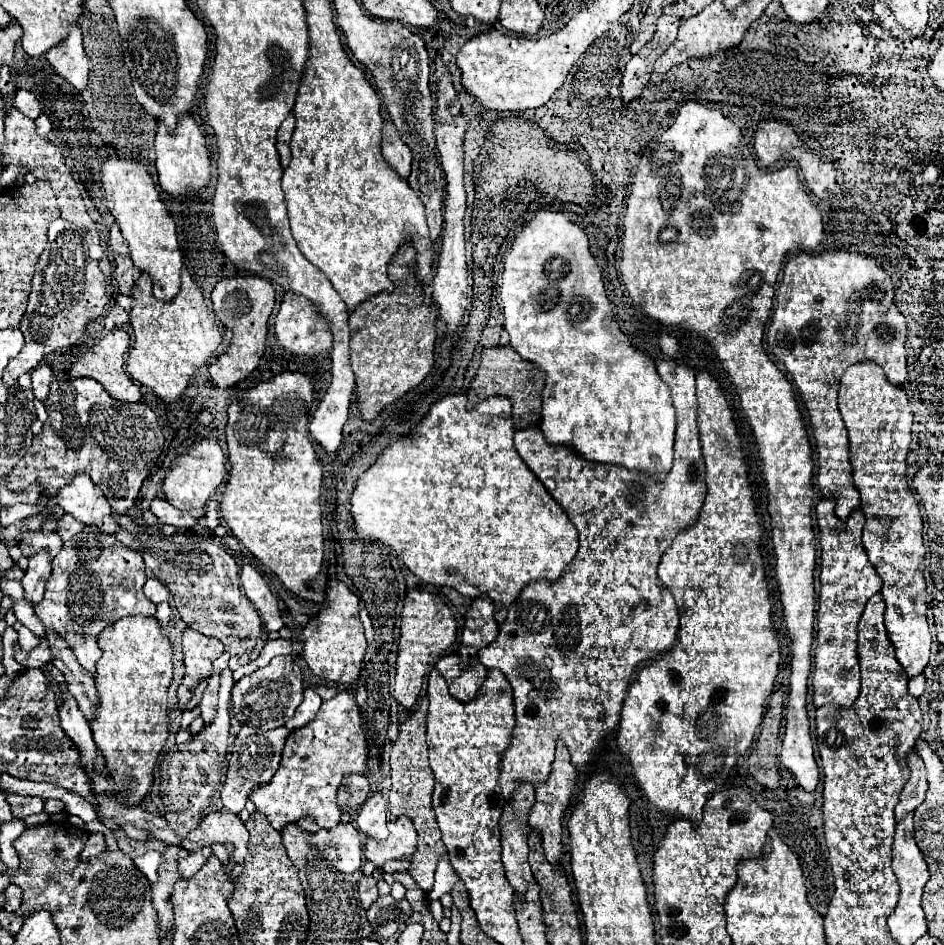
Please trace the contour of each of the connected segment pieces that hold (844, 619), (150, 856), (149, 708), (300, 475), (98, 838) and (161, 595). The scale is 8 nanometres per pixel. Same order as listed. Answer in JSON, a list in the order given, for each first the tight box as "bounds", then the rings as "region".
[{"bounds":[813,499,881,707],"region":[[[821,499],[817,503],[817,527],[821,545],[821,589],[819,589],[819,611],[817,611],[817,647],[815,647],[815,669],[813,669],[813,703],[823,707],[835,703],[839,707],[851,707],[859,695],[859,661],[857,661],[857,623],[865,609],[865,603],[881,591],[881,579],[869,563],[861,545],[861,531],[865,515],[857,509],[843,523],[835,515],[835,503]]]},{"bounds":[135,851,163,883],"region":[[[147,851],[145,855],[141,855],[141,857],[135,859],[135,867],[139,867],[139,871],[143,871],[143,875],[151,883],[157,883],[157,871],[161,867],[161,861],[163,861],[163,855],[161,853]]]},{"bounds":[91,617,173,805],"region":[[[123,617],[105,631],[101,631],[97,641],[103,655],[97,661],[95,675],[95,687],[99,691],[99,709],[91,725],[93,739],[97,743],[99,753],[107,759],[107,771],[111,771],[111,779],[115,783],[113,795],[119,795],[119,799],[123,799],[123,803],[127,805],[139,805],[151,789],[153,767],[169,737],[167,687],[173,677],[173,649],[155,617]]]},{"bounds":[221,373,324,599],"region":[[[281,373],[243,395],[229,407],[227,449],[229,449],[229,481],[221,495],[221,515],[231,533],[263,563],[283,585],[303,599],[313,599],[309,583],[319,575],[324,556],[321,533],[321,481],[323,465],[309,439],[307,423],[313,405],[313,385],[305,375]]]},{"bounds":[81,833,105,861],"region":[[[91,833],[89,839],[87,839],[87,843],[85,843],[85,849],[81,851],[81,861],[99,855],[103,849],[105,849],[105,839],[103,839],[103,835],[101,835],[101,833]]]},{"bounds":[143,579,169,605],"region":[[[147,579],[145,587],[143,587],[143,593],[145,593],[145,597],[147,597],[151,603],[155,603],[155,605],[167,601],[167,597],[169,597],[169,589],[167,589],[159,579]]]}]

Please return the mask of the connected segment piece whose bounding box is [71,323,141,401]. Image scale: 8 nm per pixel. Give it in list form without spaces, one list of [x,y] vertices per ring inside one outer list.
[[[91,323],[89,329],[85,331],[85,335],[83,335],[81,347],[77,347],[75,353],[73,353],[73,361],[75,361],[77,371],[75,371],[75,367],[71,367],[71,377],[75,377],[73,373],[91,375],[99,383],[103,383],[104,389],[107,393],[111,393],[115,399],[120,401],[139,401],[141,399],[139,385],[133,379],[129,379],[129,375],[125,371],[127,353],[129,353],[129,333],[127,331],[115,329],[113,333],[101,333],[99,323]]]

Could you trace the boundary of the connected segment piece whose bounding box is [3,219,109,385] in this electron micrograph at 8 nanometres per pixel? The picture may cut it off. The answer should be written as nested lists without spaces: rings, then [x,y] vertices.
[[[57,219],[49,227],[49,241],[39,255],[37,271],[33,277],[33,291],[23,317],[25,347],[19,351],[17,357],[9,361],[3,383],[13,385],[21,373],[33,371],[45,355],[65,349],[81,339],[87,323],[103,313],[107,301],[105,275],[99,269],[99,263],[89,257],[83,233],[77,231],[73,223]]]

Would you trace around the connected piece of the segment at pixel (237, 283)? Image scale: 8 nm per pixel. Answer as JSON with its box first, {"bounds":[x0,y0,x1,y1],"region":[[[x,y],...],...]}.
{"bounds":[209,275,275,389],"region":[[[243,275],[243,277],[231,277],[219,281],[211,293],[211,301],[217,319],[231,331],[231,343],[229,349],[217,357],[215,365],[209,367],[209,373],[211,373],[211,381],[217,387],[227,389],[247,379],[257,369],[259,359],[265,353],[267,321],[275,305],[275,291],[267,279],[257,275]]]}

